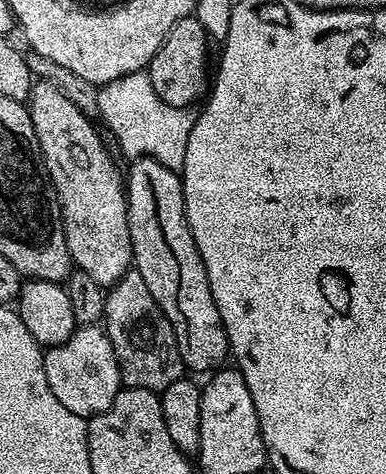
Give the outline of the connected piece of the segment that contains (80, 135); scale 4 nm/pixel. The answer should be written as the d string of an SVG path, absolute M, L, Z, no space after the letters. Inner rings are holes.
M35 81L31 85L29 100L31 124L37 133L39 148L43 154L43 163L47 166L47 176L55 186L59 198L59 208L63 211L63 228L69 245L71 262L78 270L89 273L97 285L110 289L121 276L132 270L131 234L127 224L127 192L125 179L115 168L103 139L99 136L100 128L94 127L92 120L77 105L69 101L56 84L46 81Z

